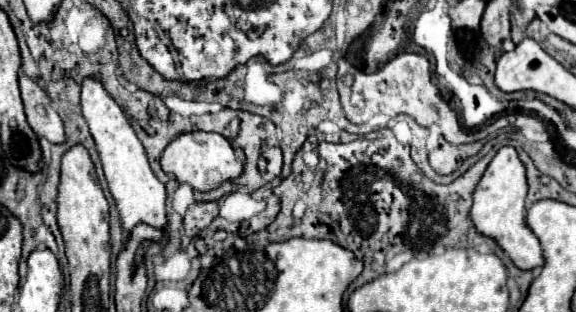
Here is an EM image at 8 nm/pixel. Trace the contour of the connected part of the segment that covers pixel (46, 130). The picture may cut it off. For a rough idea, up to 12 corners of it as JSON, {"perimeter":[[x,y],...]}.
{"perimeter":[[19,77],[27,123],[49,143],[65,143],[63,119],[47,93]]}

